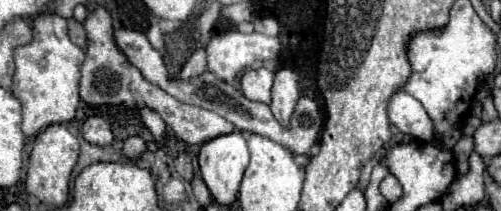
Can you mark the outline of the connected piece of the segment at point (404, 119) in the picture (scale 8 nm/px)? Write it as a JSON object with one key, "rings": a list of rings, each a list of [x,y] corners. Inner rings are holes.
{"rings":[[[397,90],[391,96],[387,116],[391,124],[395,124],[403,134],[409,134],[413,138],[431,140],[435,134],[435,128],[429,116],[425,114],[425,108],[421,106],[421,102],[403,90]]]}

